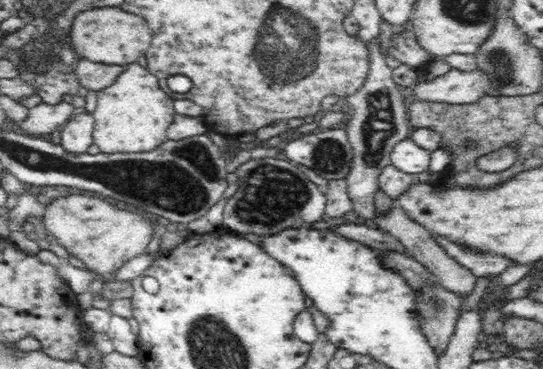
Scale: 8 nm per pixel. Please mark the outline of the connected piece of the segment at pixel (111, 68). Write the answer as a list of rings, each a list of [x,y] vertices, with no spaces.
[[[78,58],[75,63],[75,77],[86,89],[100,91],[110,87],[111,83],[125,70],[125,66],[94,63],[88,59]]]

